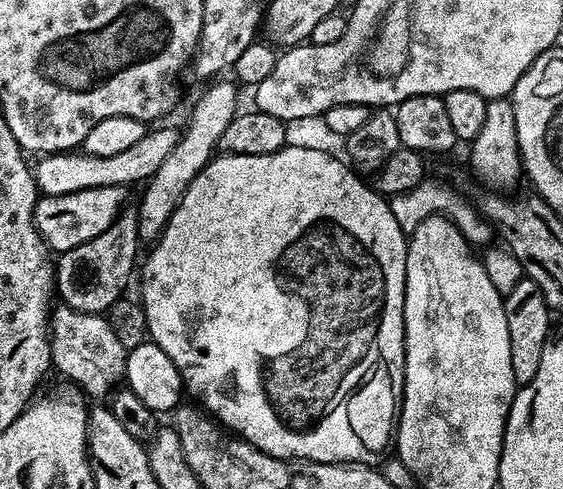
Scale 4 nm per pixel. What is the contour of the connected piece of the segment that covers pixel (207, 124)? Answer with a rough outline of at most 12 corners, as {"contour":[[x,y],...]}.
{"contour":[[212,83],[137,203],[140,241],[159,239],[240,107]]}

